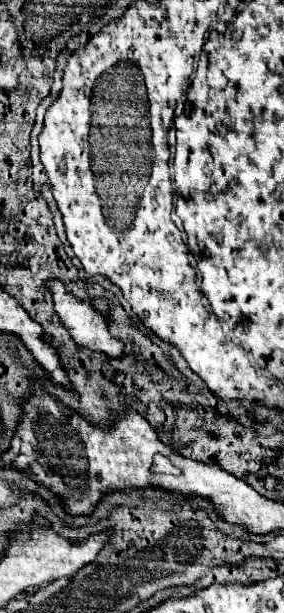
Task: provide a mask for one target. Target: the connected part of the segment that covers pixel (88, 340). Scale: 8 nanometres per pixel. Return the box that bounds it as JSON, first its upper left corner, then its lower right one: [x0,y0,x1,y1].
[48,280,122,356]

